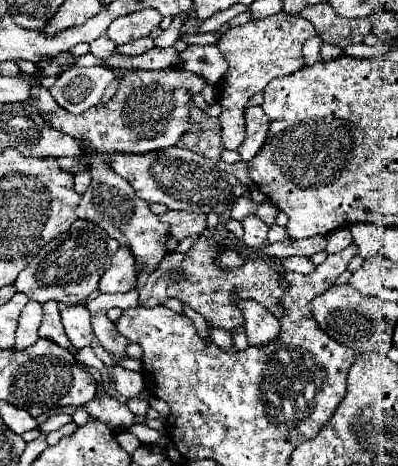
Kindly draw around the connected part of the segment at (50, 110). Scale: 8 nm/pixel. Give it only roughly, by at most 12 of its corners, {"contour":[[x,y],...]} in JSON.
{"contour":[[180,67],[126,73],[82,115],[32,85],[52,129],[112,153],[174,147],[208,83]]}

